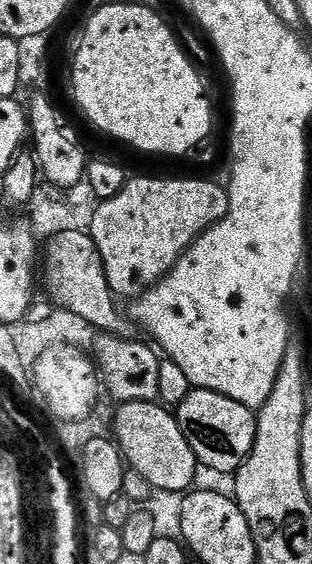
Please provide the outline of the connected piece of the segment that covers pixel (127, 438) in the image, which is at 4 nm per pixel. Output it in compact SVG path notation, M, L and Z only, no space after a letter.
M127 401L117 410L112 435L126 465L139 473L158 493L188 493L194 487L193 479L199 473L199 465L187 438L183 438L176 415L168 407L154 401Z

